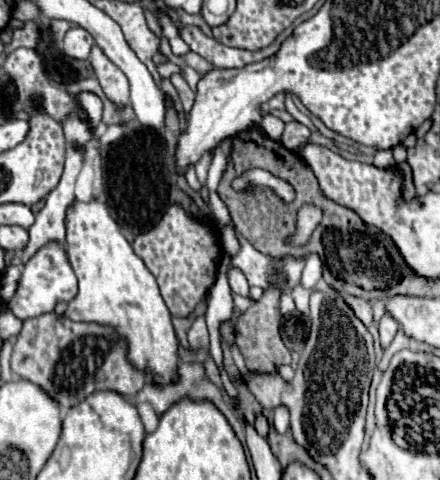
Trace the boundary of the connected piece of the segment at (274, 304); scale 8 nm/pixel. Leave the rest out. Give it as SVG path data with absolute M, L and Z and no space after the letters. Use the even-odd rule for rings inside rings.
M276 270L268 276L268 288L260 300L256 300L238 320L236 324L236 344L244 356L246 368L250 374L270 374L276 372L282 364L290 364L290 350L284 346L280 338L280 296L284 292L284 276ZM280 282L280 284L276 284Z

